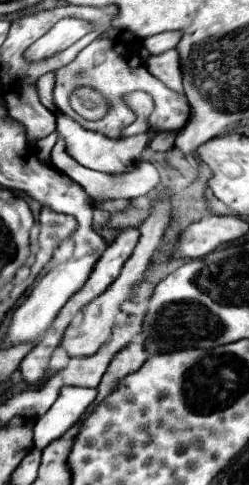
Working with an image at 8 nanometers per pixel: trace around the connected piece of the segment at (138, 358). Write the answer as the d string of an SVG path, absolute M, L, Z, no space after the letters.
M129 343L127 347L123 347L109 363L109 367L103 375L103 381L97 387L97 391L99 391L97 397L105 397L105 393L111 393L111 385L115 385L115 381L119 381L119 377L133 373L139 367L139 363L143 363L145 359L147 359L147 353L145 353L143 343Z

